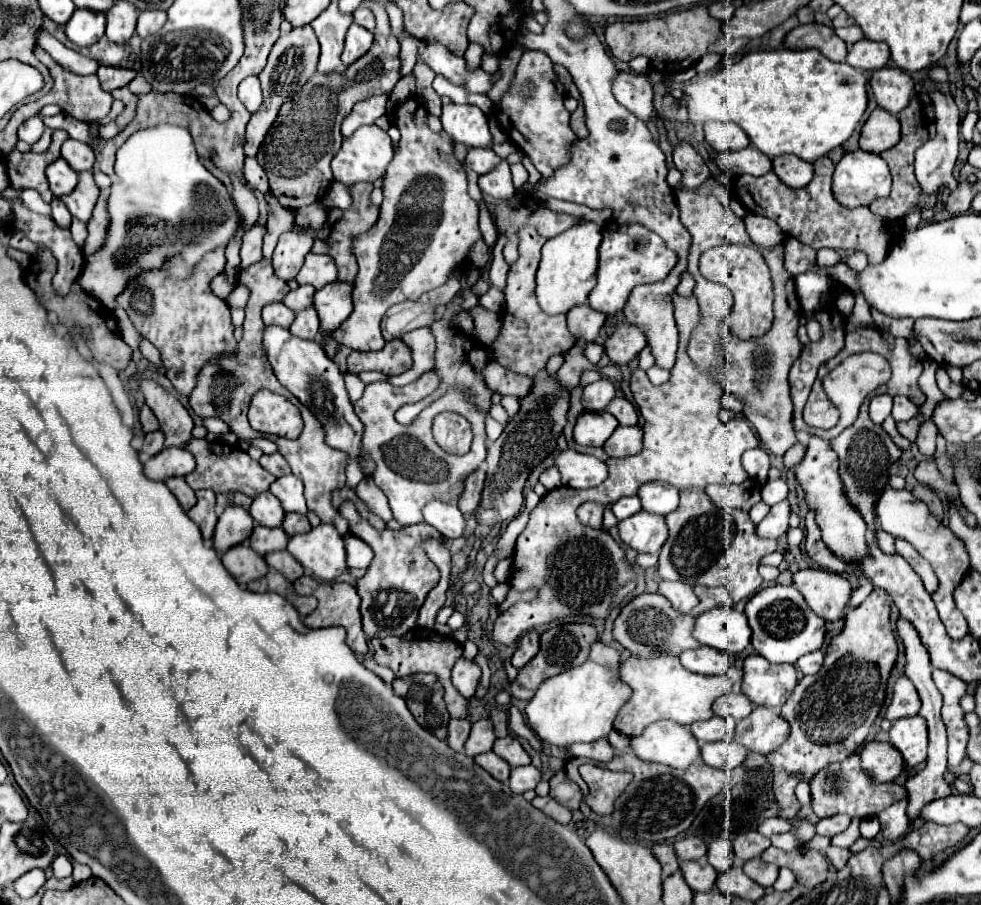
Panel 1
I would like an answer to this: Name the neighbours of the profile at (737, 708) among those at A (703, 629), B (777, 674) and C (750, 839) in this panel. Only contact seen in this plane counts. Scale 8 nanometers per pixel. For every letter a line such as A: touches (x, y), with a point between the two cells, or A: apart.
A: apart
B: touches (748, 698)
C: apart

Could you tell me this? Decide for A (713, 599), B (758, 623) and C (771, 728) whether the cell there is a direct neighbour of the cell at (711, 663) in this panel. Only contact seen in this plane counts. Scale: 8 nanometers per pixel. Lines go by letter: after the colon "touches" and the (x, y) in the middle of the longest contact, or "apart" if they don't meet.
A: apart
B: apart
C: apart

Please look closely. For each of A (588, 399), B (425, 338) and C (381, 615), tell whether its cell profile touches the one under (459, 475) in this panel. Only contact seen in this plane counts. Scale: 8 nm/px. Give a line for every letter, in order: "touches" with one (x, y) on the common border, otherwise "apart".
A: apart
B: touches (421, 375)
C: touches (413, 523)

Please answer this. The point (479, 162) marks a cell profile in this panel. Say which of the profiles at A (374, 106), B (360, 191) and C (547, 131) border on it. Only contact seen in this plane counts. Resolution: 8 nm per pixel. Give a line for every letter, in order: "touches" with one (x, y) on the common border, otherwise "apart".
A: apart
B: apart
C: apart

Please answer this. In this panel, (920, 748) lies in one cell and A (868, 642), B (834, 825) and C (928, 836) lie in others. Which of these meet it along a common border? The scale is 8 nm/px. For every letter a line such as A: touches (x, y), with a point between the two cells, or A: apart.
A: apart
B: apart
C: apart

